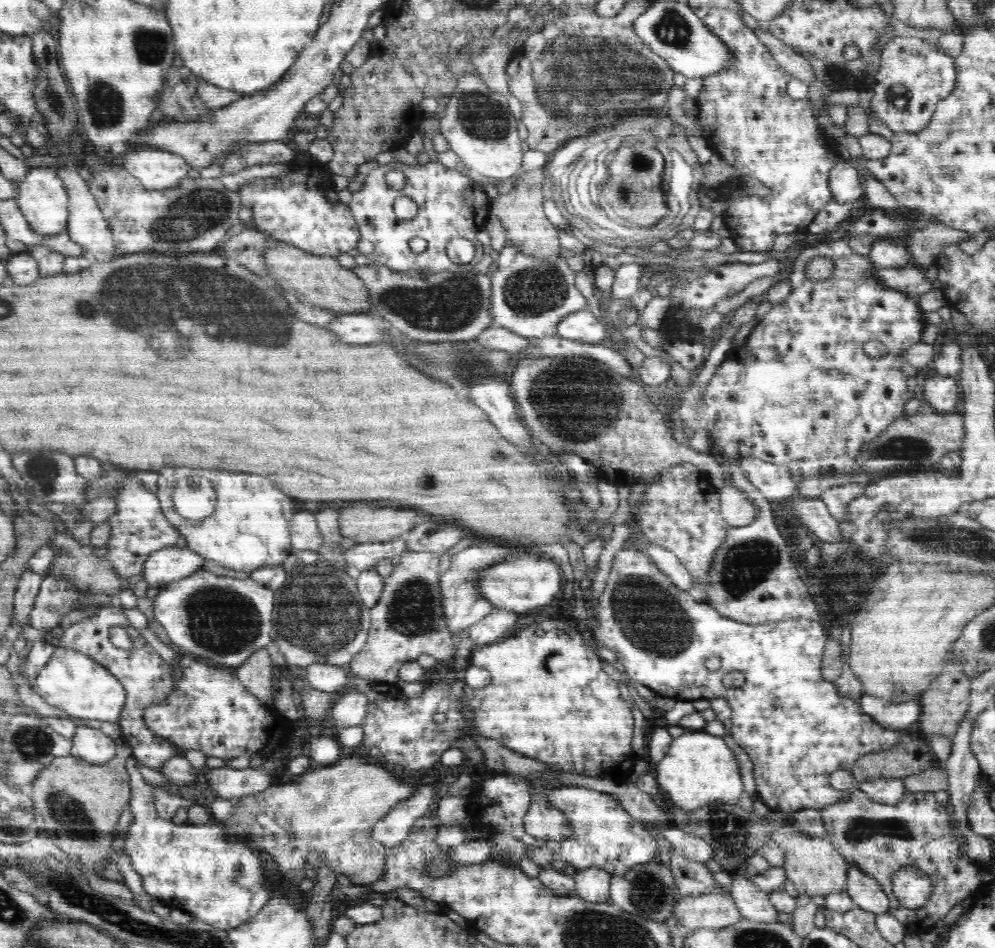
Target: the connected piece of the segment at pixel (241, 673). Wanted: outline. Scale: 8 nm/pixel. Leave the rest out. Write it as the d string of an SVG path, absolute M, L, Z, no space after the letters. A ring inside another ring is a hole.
M266 649L254 652L246 662L236 667L237 678L246 691L270 706L273 706L276 695L274 672L270 654Z

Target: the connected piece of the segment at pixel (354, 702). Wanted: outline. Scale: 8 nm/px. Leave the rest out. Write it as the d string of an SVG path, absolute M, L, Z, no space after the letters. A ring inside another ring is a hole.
M350 692L342 695L330 712L331 724L327 733L337 737L338 733L342 732L344 728L361 725L366 713L366 695Z

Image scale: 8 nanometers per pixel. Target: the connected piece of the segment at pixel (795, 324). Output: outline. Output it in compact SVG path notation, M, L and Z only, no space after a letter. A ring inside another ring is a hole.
M840 239L829 243L821 243L814 247L808 247L804 249L796 258L792 270L790 270L790 276L788 276L787 282L790 283L790 294L779 303L773 303L770 311L766 313L758 324L753 328L753 331L748 335L746 342L733 349L732 353L728 355L716 369L714 375L708 385L703 391L700 391L700 387L697 383L693 382L690 387L686 389L684 396L680 398L680 404L678 408L674 408L670 411L670 417L673 423L686 434L691 435L703 430L706 434L709 434L712 442L718 444L718 452L723 452L726 458L736 458L736 460L743 461L750 458L756 458L757 460L763 460L770 464L786 465L793 470L794 481L798 487L798 483L802 480L806 480L812 476L828 476L828 474L836 474L838 476L847 475L852 476L854 474L860 474L863 472L860 469L860 465L856 463L856 456L860 454L860 448L864 444L870 444L874 442L882 432L894 422L896 419L900 419L906 414L905 406L906 402L910 398L920 396L923 402L928 403L931 408L934 408L938 412L955 412L956 406L958 406L958 400L960 400L960 387L956 383L954 377L940 376L936 374L934 377L929 378L923 386L923 391L919 395L916 386L916 372L918 371L913 366L910 366L901 356L905 350L910 348L910 345L918 343L922 340L922 332L926 325L925 320L922 317L922 309L918 307L918 298L914 295L909 295L899 290L886 287L886 284L879 282L873 271L875 266L870 261L868 253L859 255L852 250L852 247L848 244L847 239ZM817 256L824 256L830 258L835 265L834 277L829 280L822 280L820 283L807 282L804 275L806 264L816 258ZM870 340L880 340L884 346L886 346L888 353L883 357L872 358L864 352L864 344L870 342Z

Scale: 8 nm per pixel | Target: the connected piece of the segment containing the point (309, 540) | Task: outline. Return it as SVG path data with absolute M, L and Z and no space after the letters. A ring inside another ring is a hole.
M300 510L294 514L289 522L291 545L298 550L318 551L324 537L318 529L318 521L315 514L306 510Z

